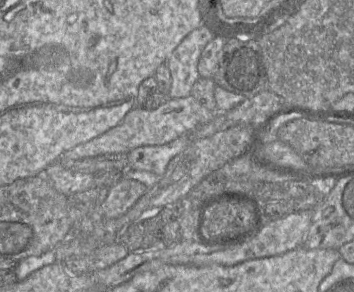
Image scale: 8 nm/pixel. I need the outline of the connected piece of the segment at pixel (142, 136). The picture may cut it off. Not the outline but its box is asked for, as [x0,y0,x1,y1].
[58,95,217,164]

